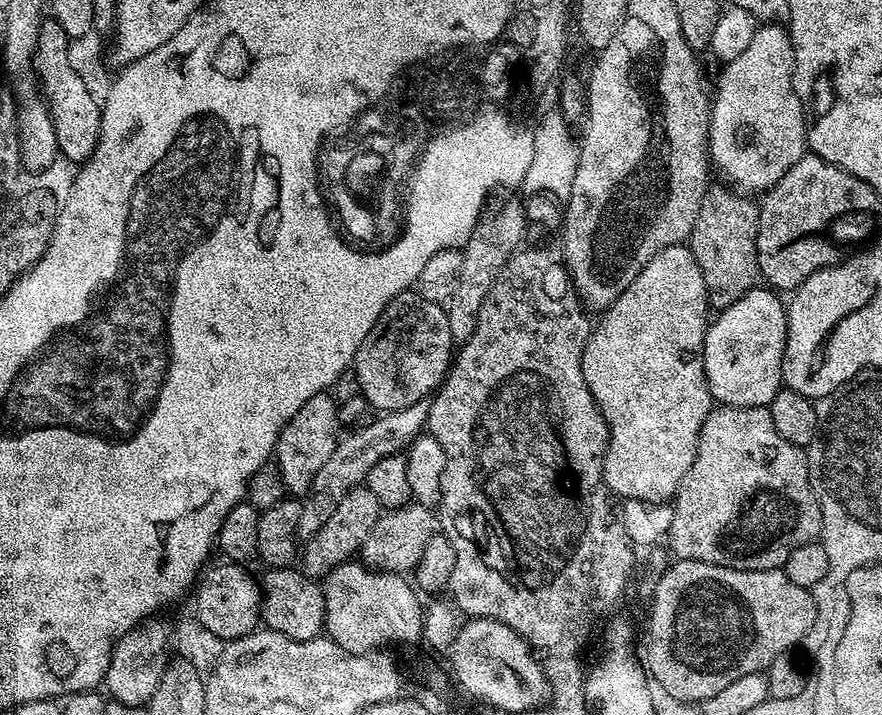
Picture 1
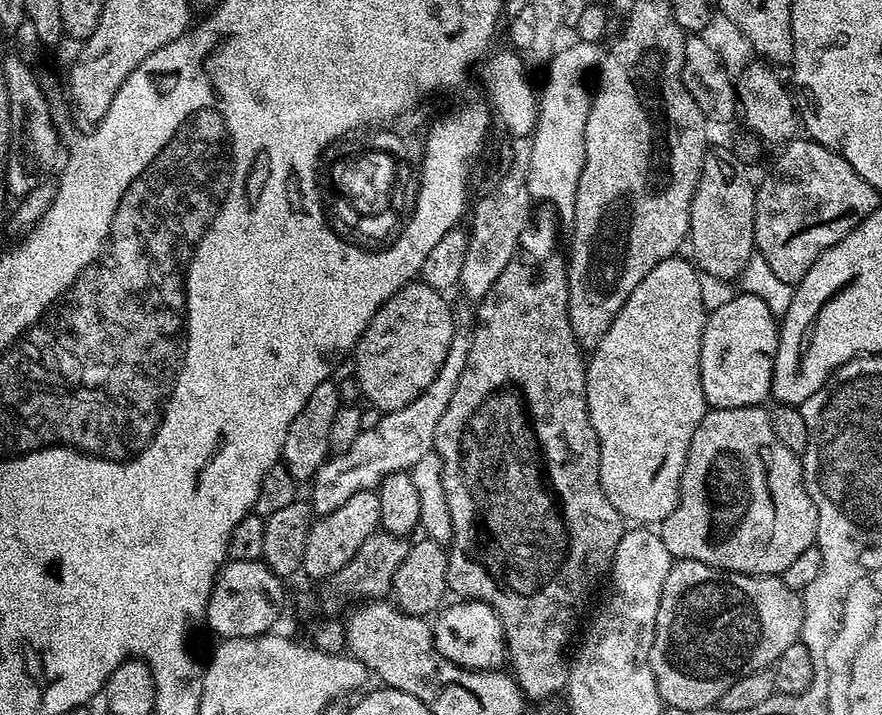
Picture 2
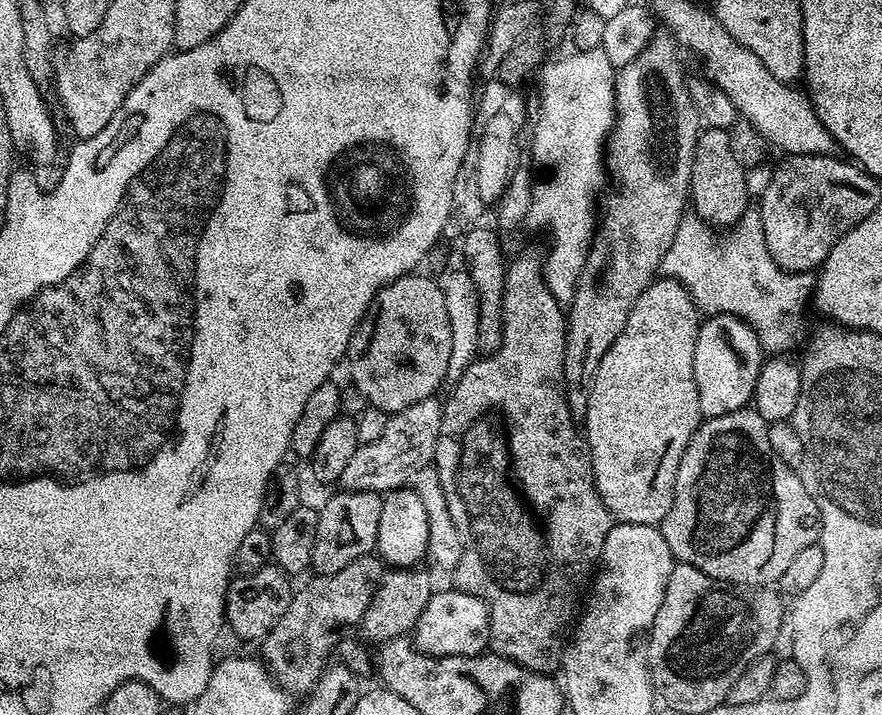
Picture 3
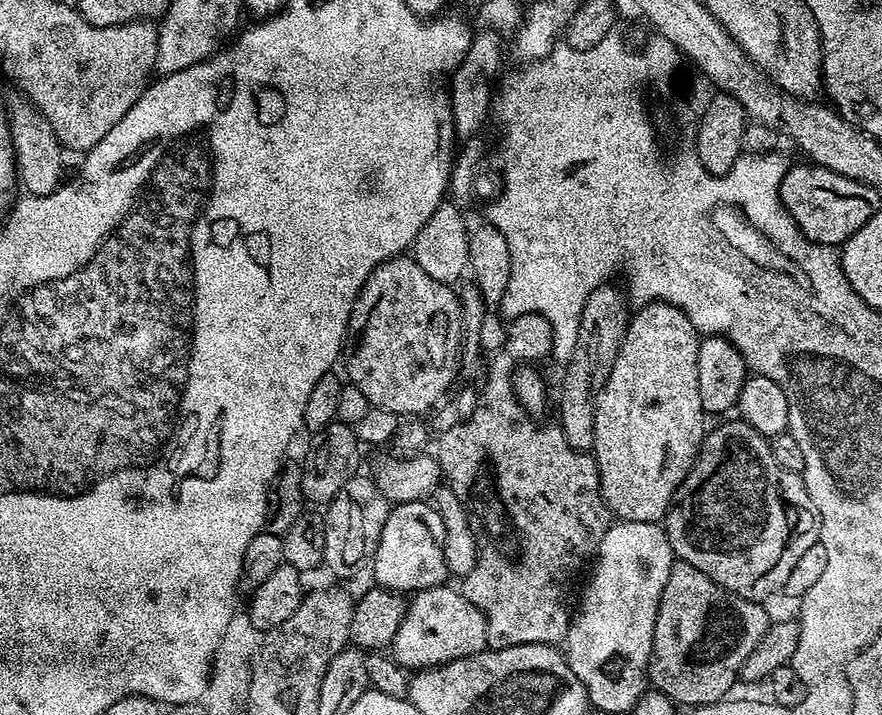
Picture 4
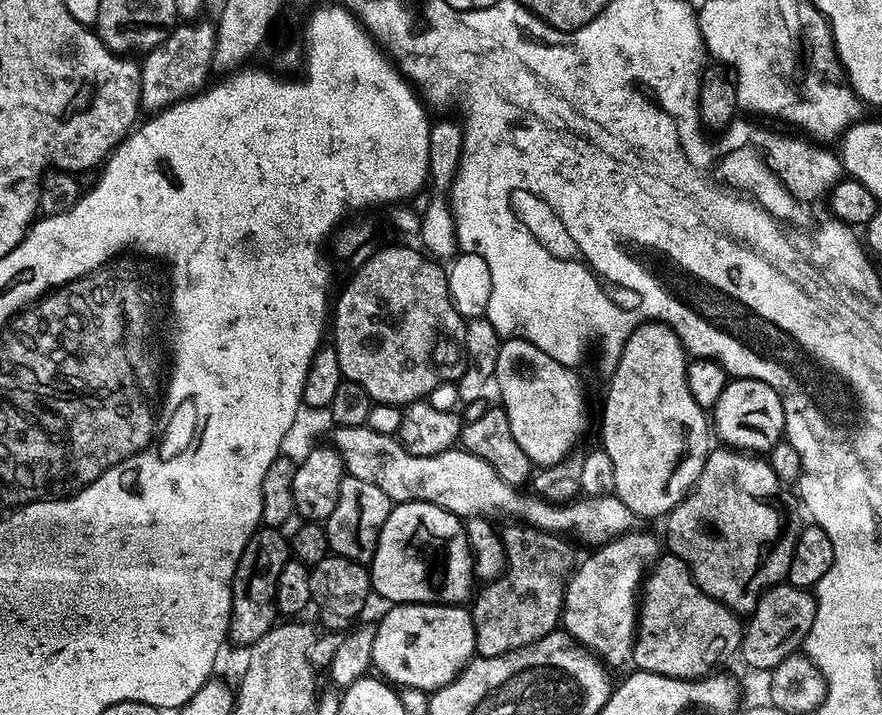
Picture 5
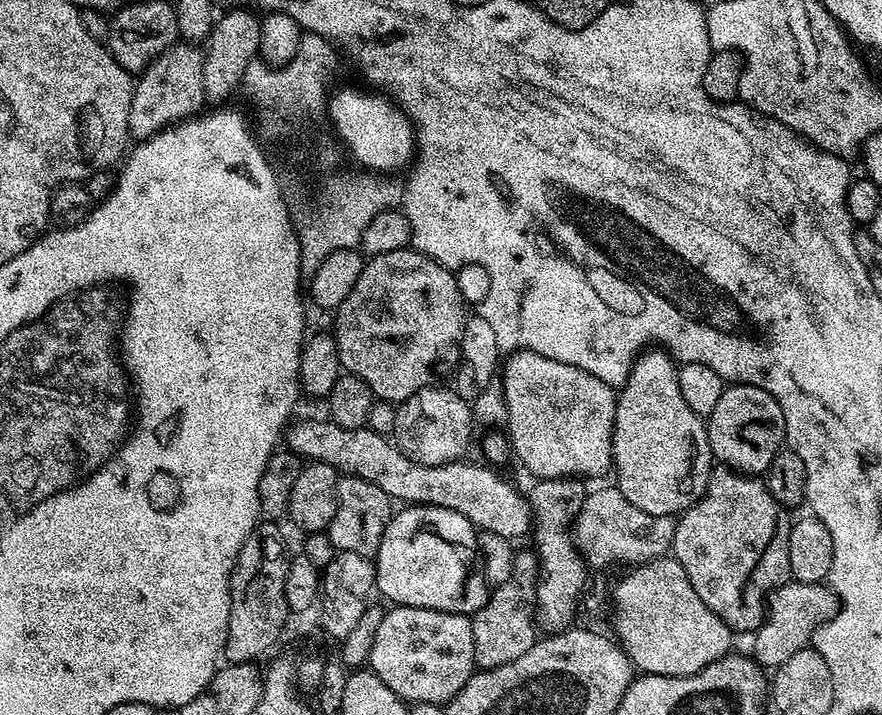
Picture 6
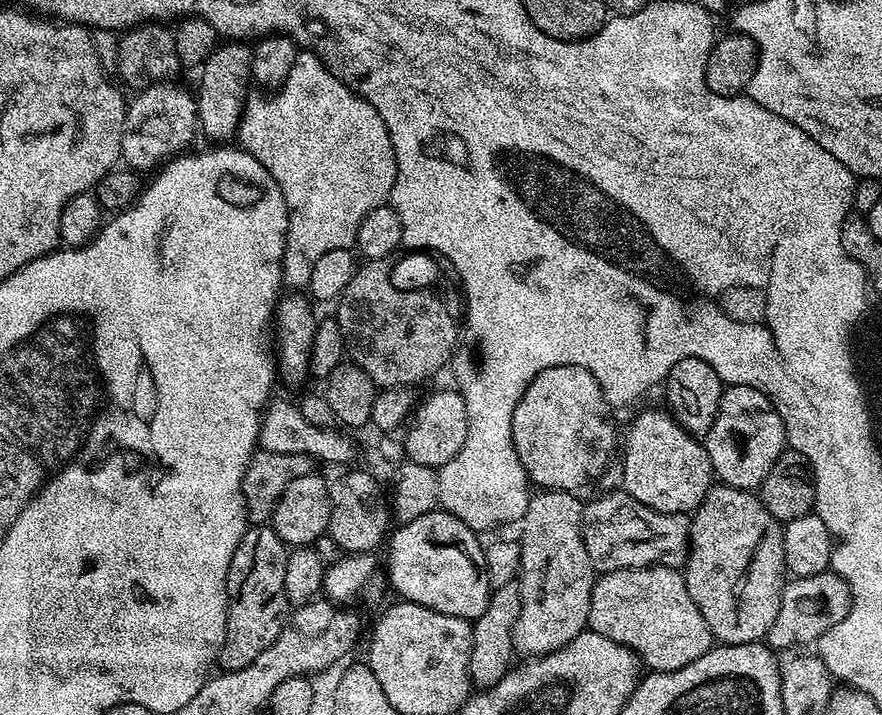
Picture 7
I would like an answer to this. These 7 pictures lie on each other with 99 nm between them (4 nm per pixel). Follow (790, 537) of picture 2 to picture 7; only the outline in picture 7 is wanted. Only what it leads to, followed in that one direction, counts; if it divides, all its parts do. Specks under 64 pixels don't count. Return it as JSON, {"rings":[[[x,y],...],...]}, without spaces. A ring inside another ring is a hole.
{"rings":[[[713,483],[704,495],[704,501],[690,516],[690,547],[688,558],[682,568],[682,575],[686,582],[686,590],[690,590],[690,598],[694,598],[694,606],[698,606],[698,614],[706,618],[706,626],[710,630],[713,641],[721,645],[726,644],[754,644],[767,637],[770,626],[774,626],[774,618],[778,618],[778,606],[784,590],[778,590],[778,584],[766,584],[766,602],[760,606],[746,606],[748,602],[736,602],[734,592],[736,584],[742,582],[742,596],[744,596],[744,582],[750,574],[752,562],[756,558],[756,550],[764,540],[766,528],[773,524],[782,526],[781,521],[766,510],[755,491],[746,488],[731,488],[728,484]]]}

